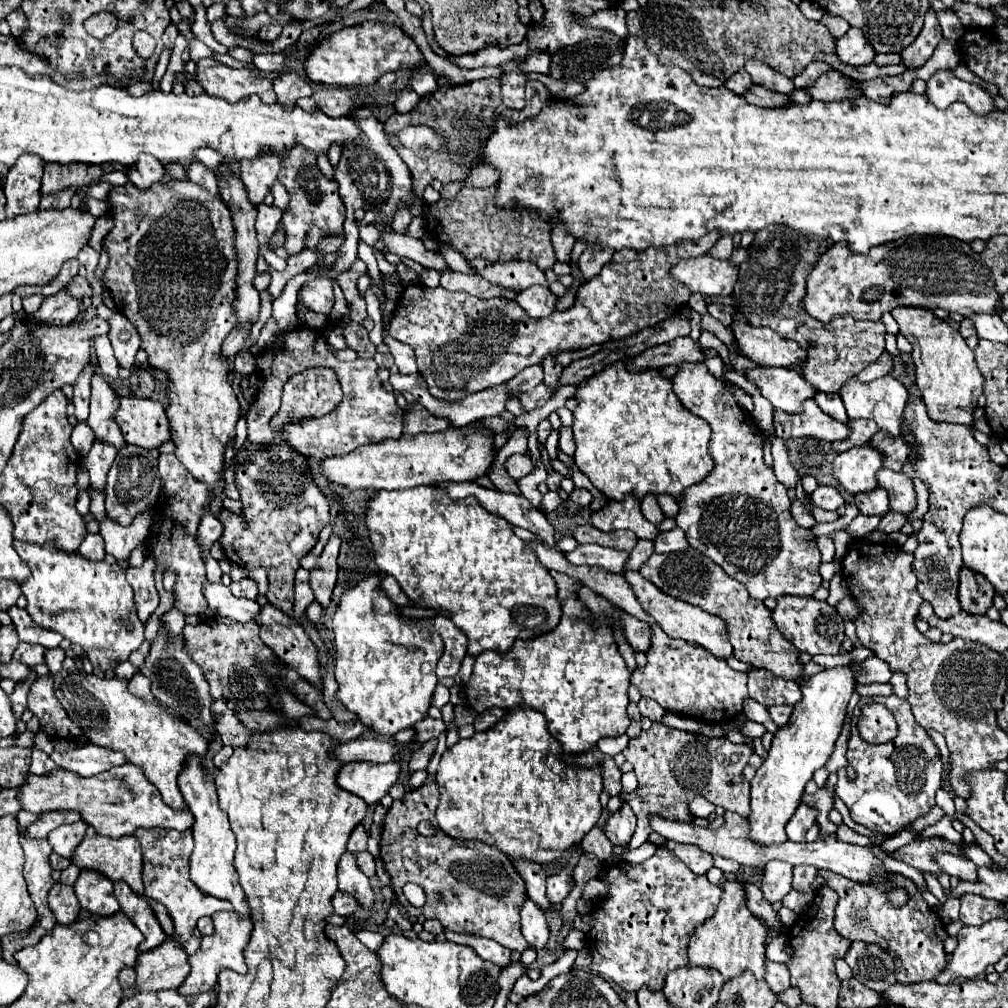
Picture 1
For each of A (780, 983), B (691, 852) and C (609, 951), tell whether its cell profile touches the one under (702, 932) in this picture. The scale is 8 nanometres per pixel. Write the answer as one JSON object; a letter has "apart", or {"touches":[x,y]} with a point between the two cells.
{"A":{"touches":[765,969]},"B":"apart","C":{"touches":[703,923]}}

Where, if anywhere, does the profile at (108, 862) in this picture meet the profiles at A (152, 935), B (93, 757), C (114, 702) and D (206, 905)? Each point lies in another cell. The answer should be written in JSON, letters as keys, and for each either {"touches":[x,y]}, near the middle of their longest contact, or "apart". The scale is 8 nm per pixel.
{"A":{"touches":[129,887]},"B":"apart","C":"apart","D":{"touches":[141,862]}}

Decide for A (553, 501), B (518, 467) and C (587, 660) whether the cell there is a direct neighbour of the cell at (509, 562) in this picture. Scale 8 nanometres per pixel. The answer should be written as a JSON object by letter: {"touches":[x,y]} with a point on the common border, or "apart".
{"A":"apart","B":"apart","C":{"touches":[539,635]}}

